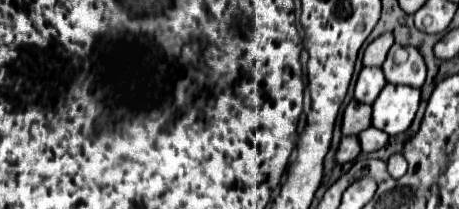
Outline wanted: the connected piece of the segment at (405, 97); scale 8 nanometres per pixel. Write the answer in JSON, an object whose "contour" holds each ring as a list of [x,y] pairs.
{"contour":[[[386,85],[372,105],[372,127],[378,127],[390,137],[404,133],[416,115],[418,103],[420,103],[420,89],[406,87],[406,85]]]}

